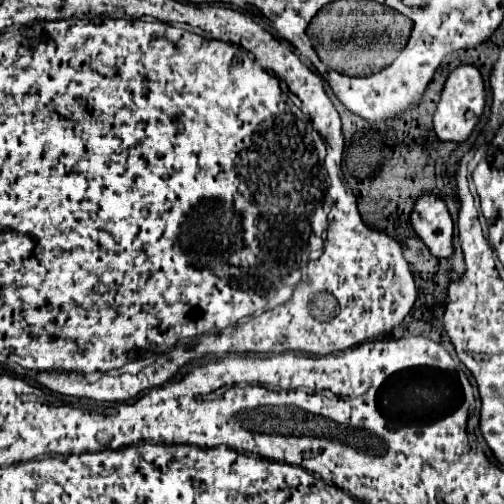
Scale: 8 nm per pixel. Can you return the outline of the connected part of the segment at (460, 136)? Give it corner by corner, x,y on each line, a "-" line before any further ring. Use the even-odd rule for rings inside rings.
470,64
458,66
444,84
444,90
442,90
442,96
438,102
438,110
434,114
434,132
438,134
440,140
466,142
482,116
484,104
486,104
486,90
484,90
484,80
482,80
480,70

